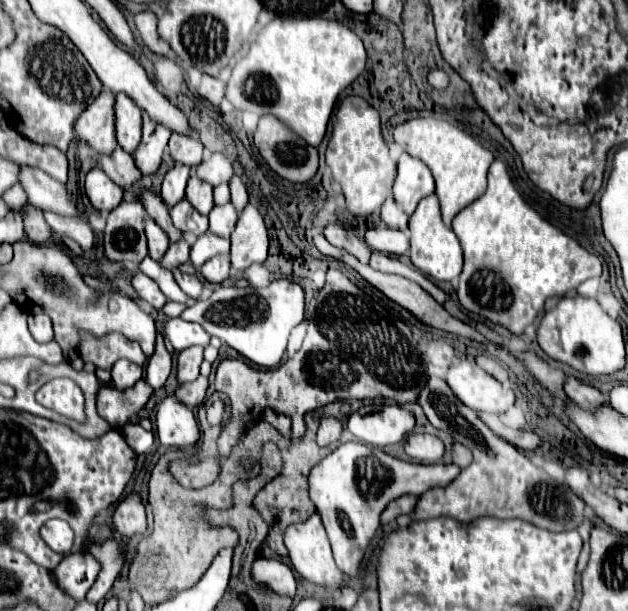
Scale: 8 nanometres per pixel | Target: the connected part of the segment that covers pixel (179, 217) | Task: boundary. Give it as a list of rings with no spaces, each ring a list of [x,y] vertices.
[[[187,198],[179,200],[173,208],[169,208],[169,214],[171,214],[171,220],[173,220],[173,226],[179,228],[183,234],[191,236],[191,238],[197,238],[201,236],[207,228],[209,228],[209,220],[207,216],[199,214]]]

